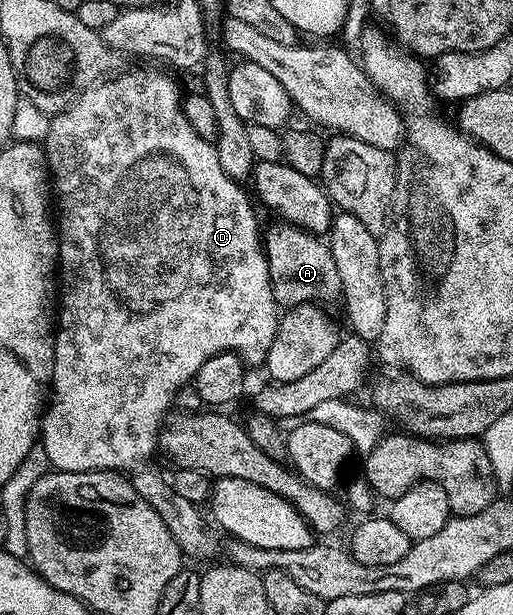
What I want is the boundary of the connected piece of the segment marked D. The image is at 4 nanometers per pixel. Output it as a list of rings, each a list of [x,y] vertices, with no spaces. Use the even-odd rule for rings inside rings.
[[[133,70],[130,74],[120,74],[84,90],[66,110],[52,115],[49,119],[49,131],[43,139],[45,160],[49,163],[51,194],[55,199],[59,317],[55,322],[53,339],[51,397],[41,420],[39,445],[44,448],[53,470],[133,472],[144,467],[148,463],[145,461],[153,453],[158,453],[161,428],[174,409],[177,394],[187,382],[185,370],[196,372],[203,368],[203,364],[207,364],[207,360],[211,360],[211,356],[226,352],[240,354],[246,367],[264,367],[279,321],[279,307],[273,295],[269,265],[265,259],[263,230],[262,227],[257,227],[254,203],[248,193],[245,195],[241,191],[242,183],[223,172],[216,145],[203,140],[203,136],[199,136],[199,132],[195,132],[191,124],[187,124],[187,116],[183,116],[181,111],[183,90],[157,70]]]

